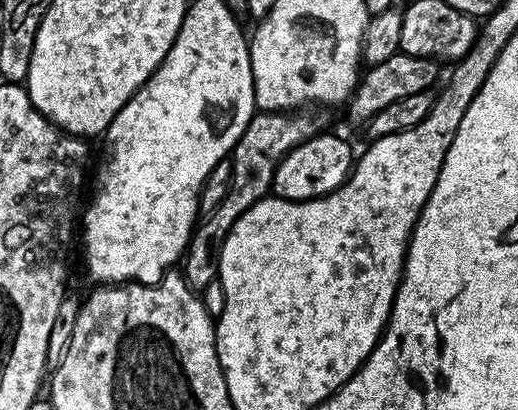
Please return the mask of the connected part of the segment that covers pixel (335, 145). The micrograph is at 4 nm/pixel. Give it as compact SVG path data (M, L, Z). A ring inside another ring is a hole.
M317 133L313 139L300 143L293 151L288 151L286 157L282 157L272 178L271 194L275 198L301 203L329 195L348 182L354 166L354 151L352 155L351 145L342 136L328 134Z

